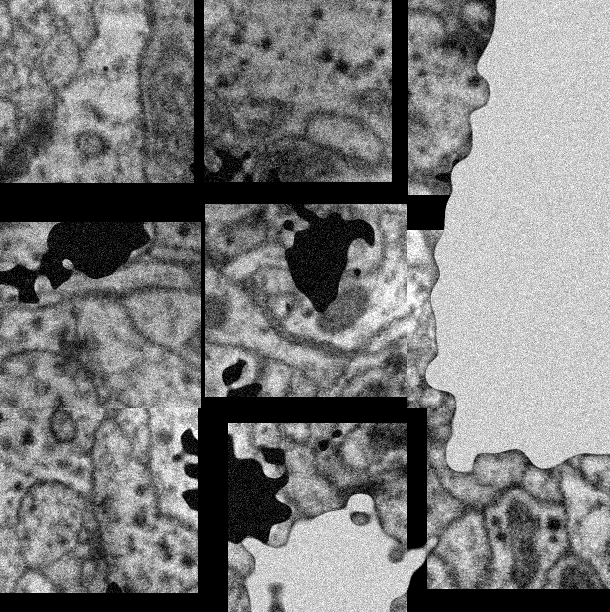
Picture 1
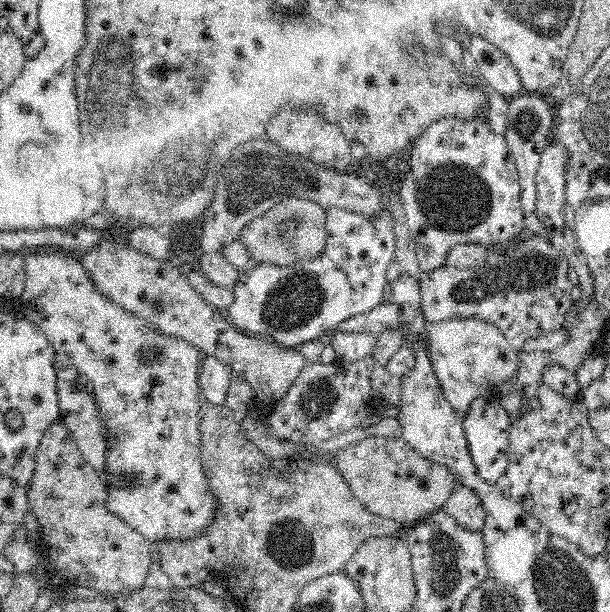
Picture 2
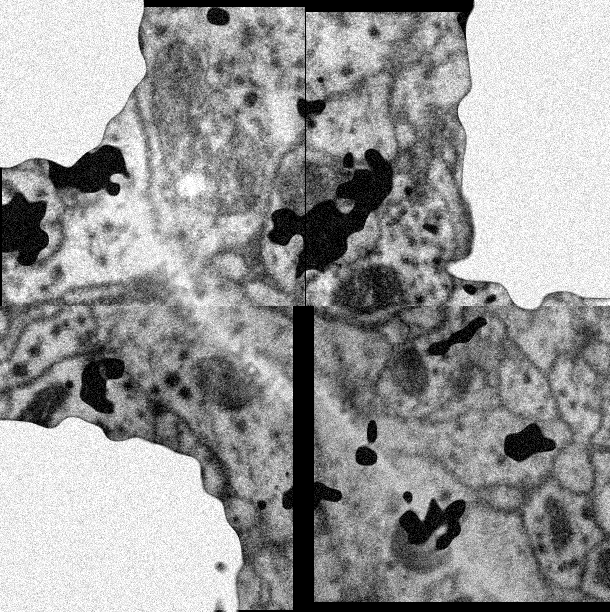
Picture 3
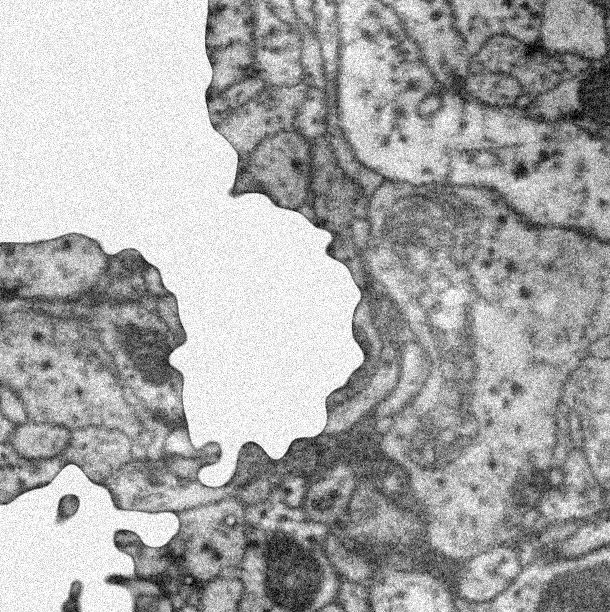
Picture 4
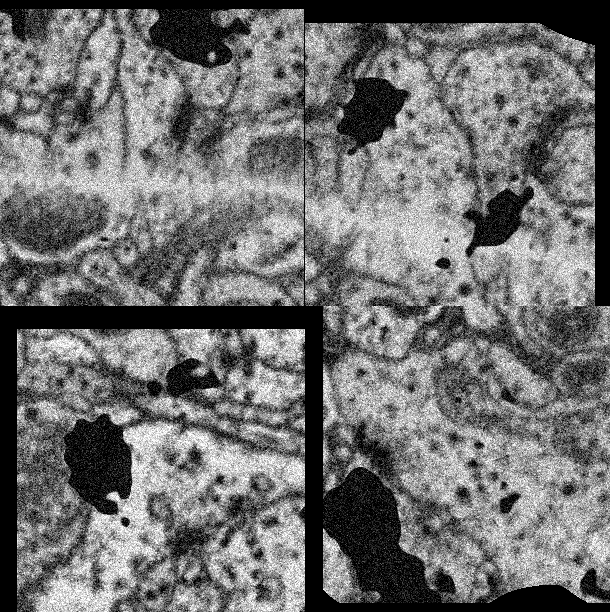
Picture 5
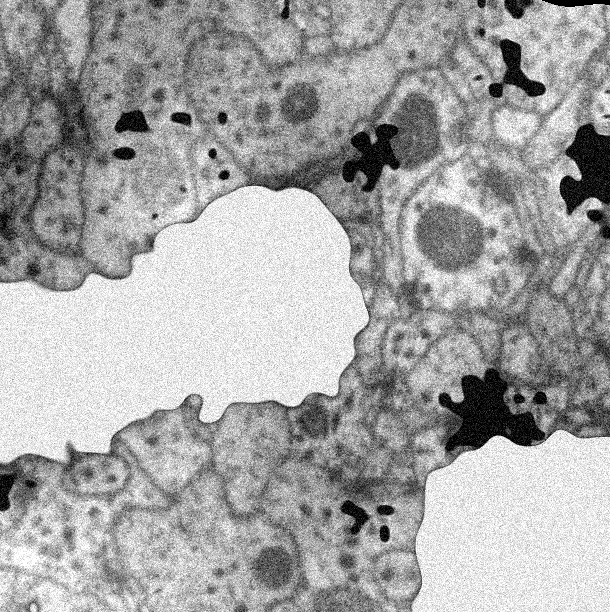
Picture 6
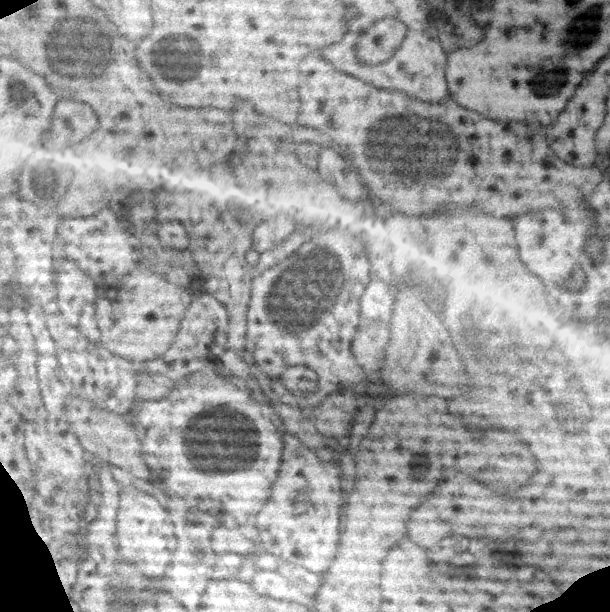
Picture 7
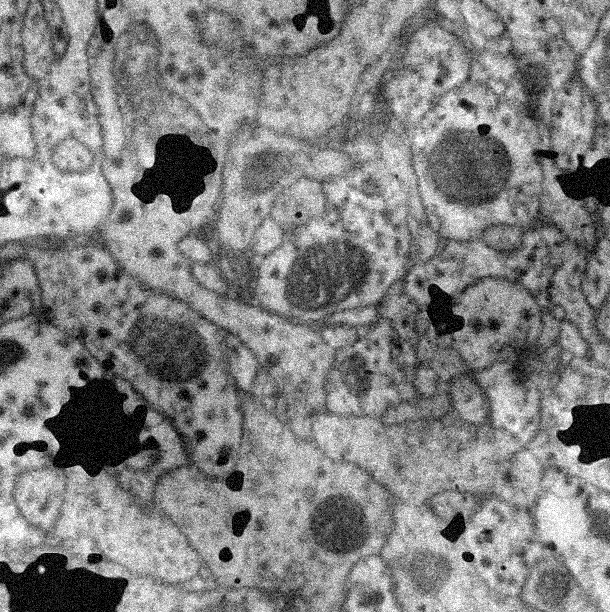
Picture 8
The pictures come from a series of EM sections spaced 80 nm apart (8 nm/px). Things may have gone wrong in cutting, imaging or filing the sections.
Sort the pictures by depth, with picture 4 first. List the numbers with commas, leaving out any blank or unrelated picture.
4, 5, 1, 2, 3, 8, 7, 6

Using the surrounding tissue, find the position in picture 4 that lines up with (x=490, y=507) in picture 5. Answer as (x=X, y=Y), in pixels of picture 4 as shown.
(x=545, y=367)

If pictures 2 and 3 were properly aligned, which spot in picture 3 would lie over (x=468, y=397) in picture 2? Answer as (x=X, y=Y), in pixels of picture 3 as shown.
(x=556, y=356)

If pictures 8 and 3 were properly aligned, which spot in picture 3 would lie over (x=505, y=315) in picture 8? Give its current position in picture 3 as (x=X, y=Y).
(x=561, y=306)

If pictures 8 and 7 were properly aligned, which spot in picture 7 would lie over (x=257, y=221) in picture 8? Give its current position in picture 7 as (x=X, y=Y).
(x=394, y=304)

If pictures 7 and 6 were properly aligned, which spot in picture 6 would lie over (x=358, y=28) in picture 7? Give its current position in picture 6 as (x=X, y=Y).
(x=102, y=499)

